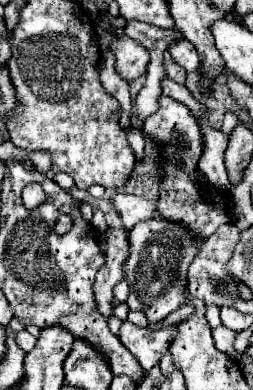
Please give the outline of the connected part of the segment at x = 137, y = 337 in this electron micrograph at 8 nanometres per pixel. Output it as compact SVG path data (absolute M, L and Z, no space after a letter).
M126 320L118 332L118 338L136 356L140 366L150 370L150 366L154 366L168 352L168 340L172 340L172 328L174 326L164 330L148 330Z

